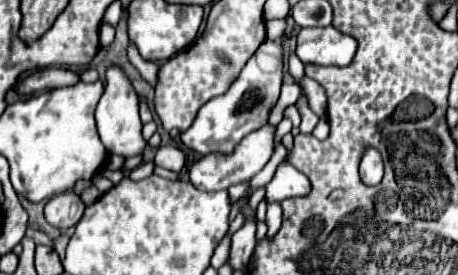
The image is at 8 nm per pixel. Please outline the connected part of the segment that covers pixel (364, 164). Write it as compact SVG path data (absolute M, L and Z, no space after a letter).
M368 147L359 165L359 175L365 185L377 185L383 179L384 163L377 149Z

